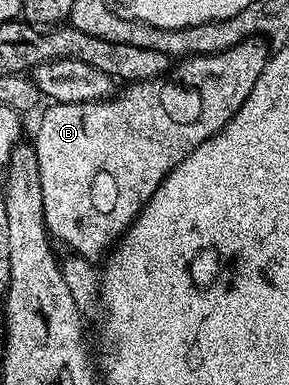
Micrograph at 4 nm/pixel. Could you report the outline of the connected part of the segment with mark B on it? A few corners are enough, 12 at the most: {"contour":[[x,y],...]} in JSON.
{"contour":[[249,38],[110,100],[49,103],[44,221],[103,261],[250,98]]}

